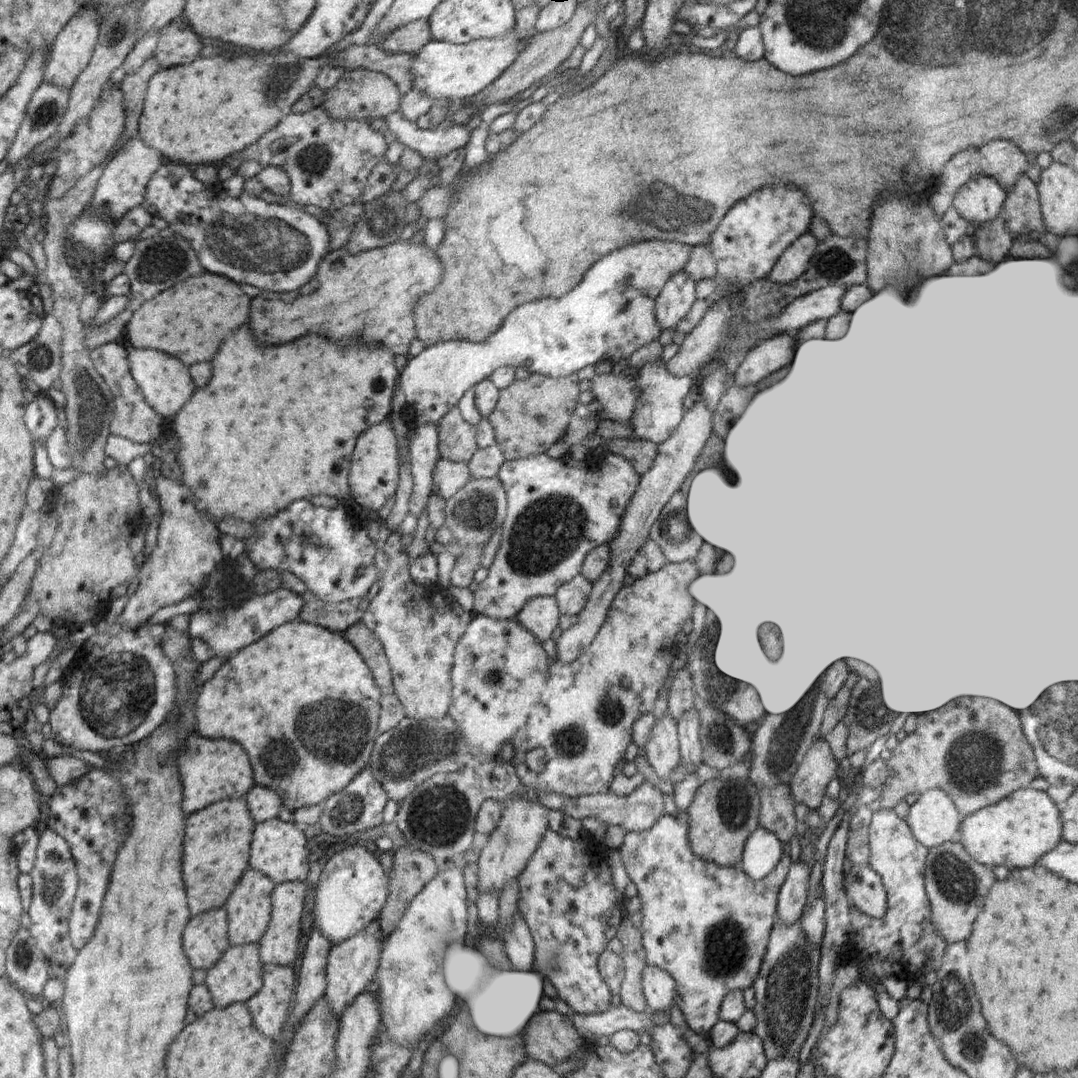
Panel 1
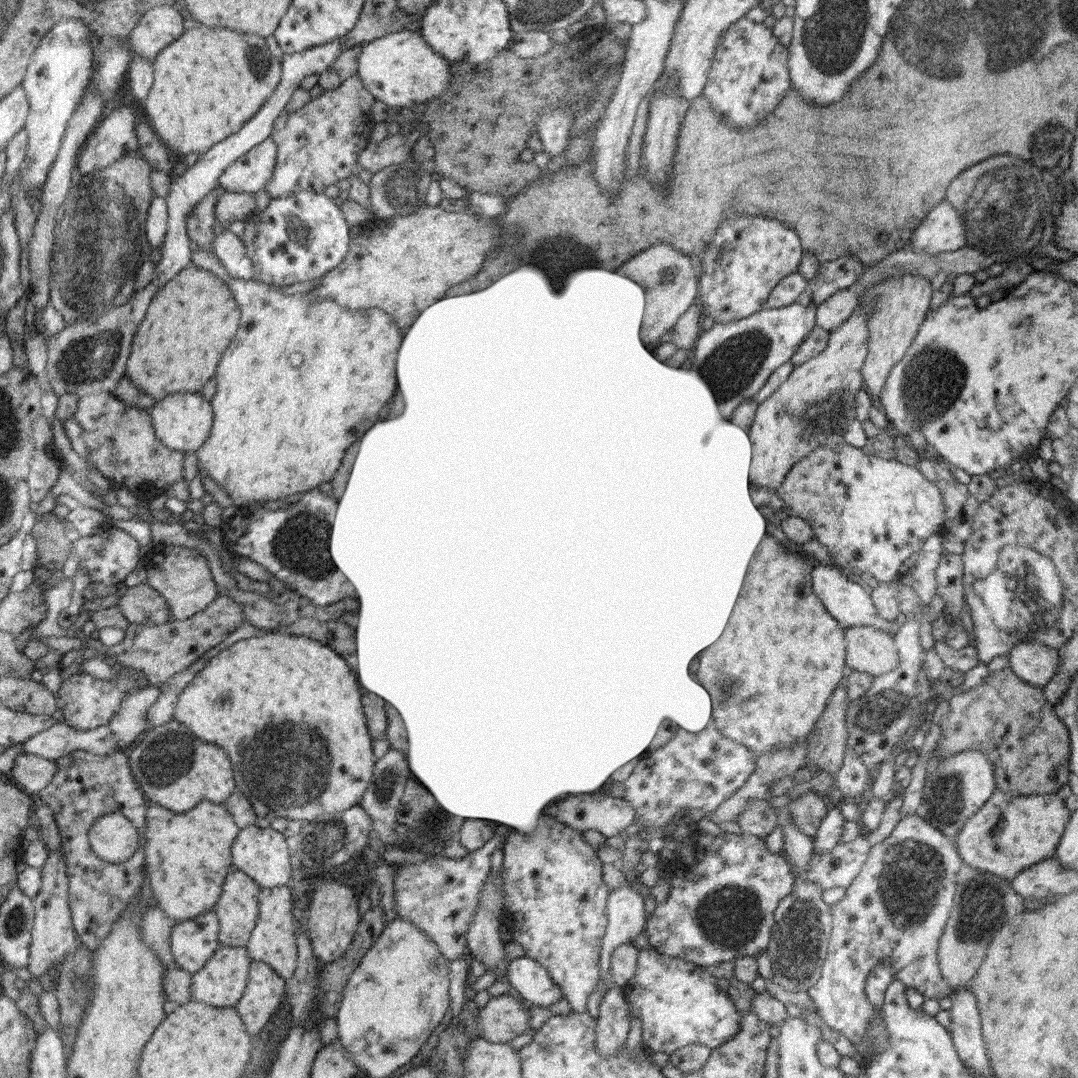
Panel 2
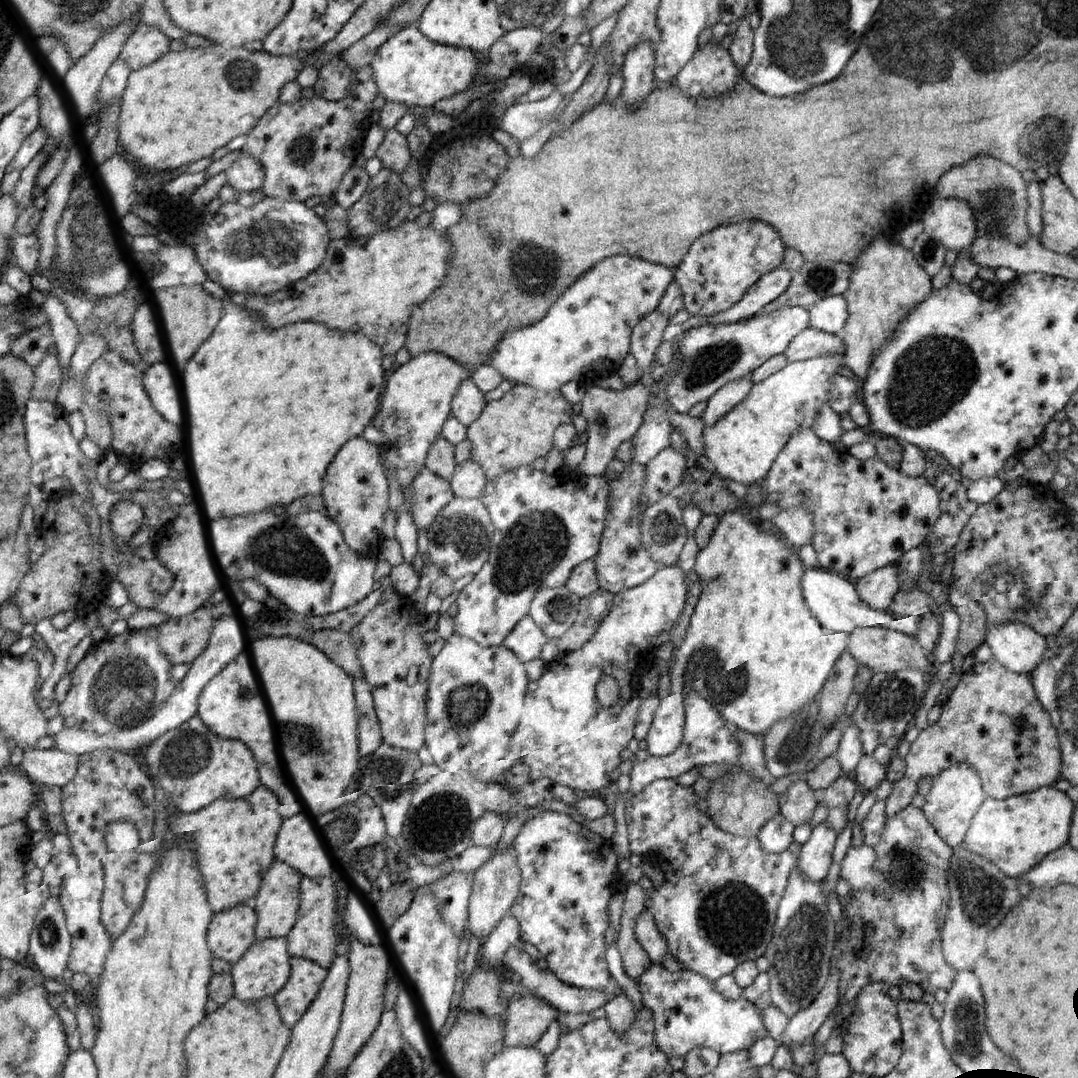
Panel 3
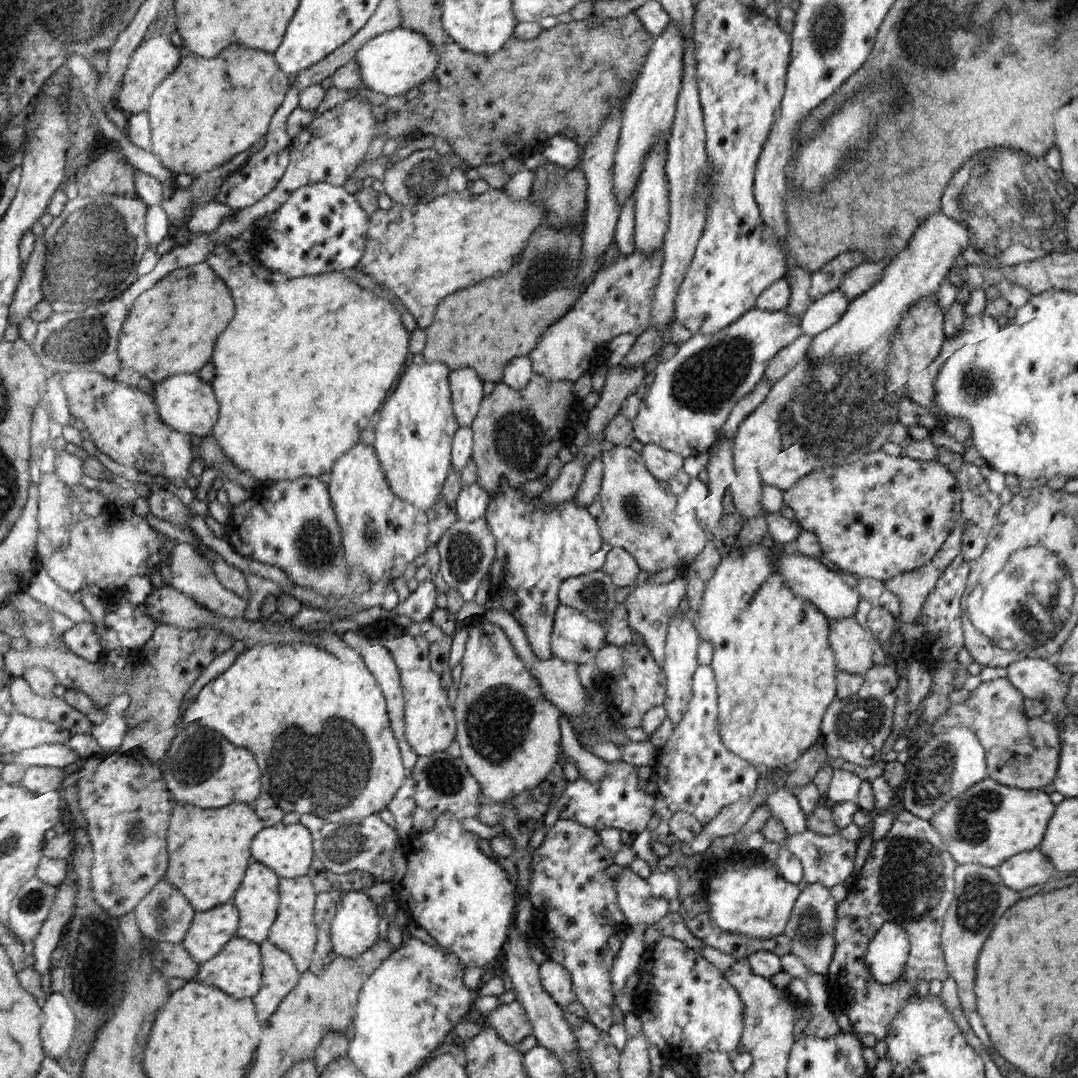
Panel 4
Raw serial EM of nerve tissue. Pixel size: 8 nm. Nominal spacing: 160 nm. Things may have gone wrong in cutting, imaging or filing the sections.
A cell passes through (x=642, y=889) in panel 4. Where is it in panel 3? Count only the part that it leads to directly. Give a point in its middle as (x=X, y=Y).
(x=645, y=928)

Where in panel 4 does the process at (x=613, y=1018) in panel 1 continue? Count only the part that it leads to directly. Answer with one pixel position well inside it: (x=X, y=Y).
(x=555, y=978)

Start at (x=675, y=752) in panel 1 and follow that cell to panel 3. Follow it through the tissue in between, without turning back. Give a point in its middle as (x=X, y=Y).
(x=666, y=734)

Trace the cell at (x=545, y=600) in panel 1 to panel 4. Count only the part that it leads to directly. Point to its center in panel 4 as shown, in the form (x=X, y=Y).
(x=576, y=639)

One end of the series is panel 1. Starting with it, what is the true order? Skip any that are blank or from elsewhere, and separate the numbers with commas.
1, 3, 2, 4

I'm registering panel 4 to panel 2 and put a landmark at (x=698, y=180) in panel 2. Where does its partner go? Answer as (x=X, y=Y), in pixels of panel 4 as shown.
(x=683, y=179)

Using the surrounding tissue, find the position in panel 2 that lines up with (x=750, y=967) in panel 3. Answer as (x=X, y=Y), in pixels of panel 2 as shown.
(x=743, y=964)

